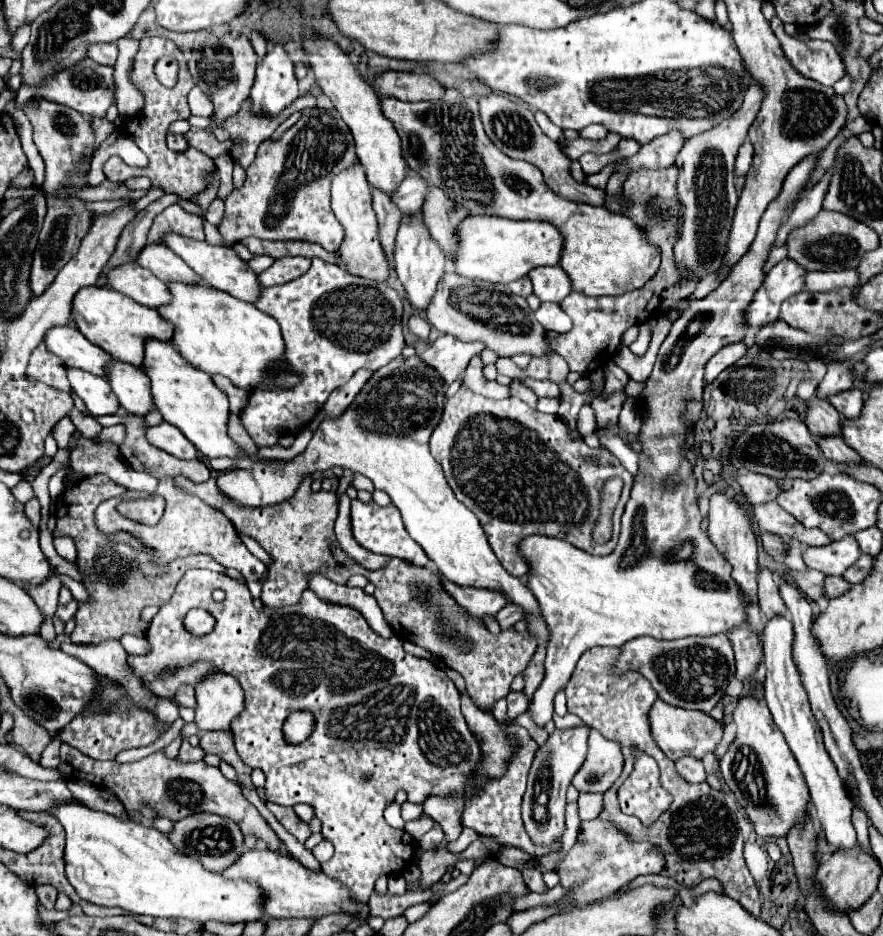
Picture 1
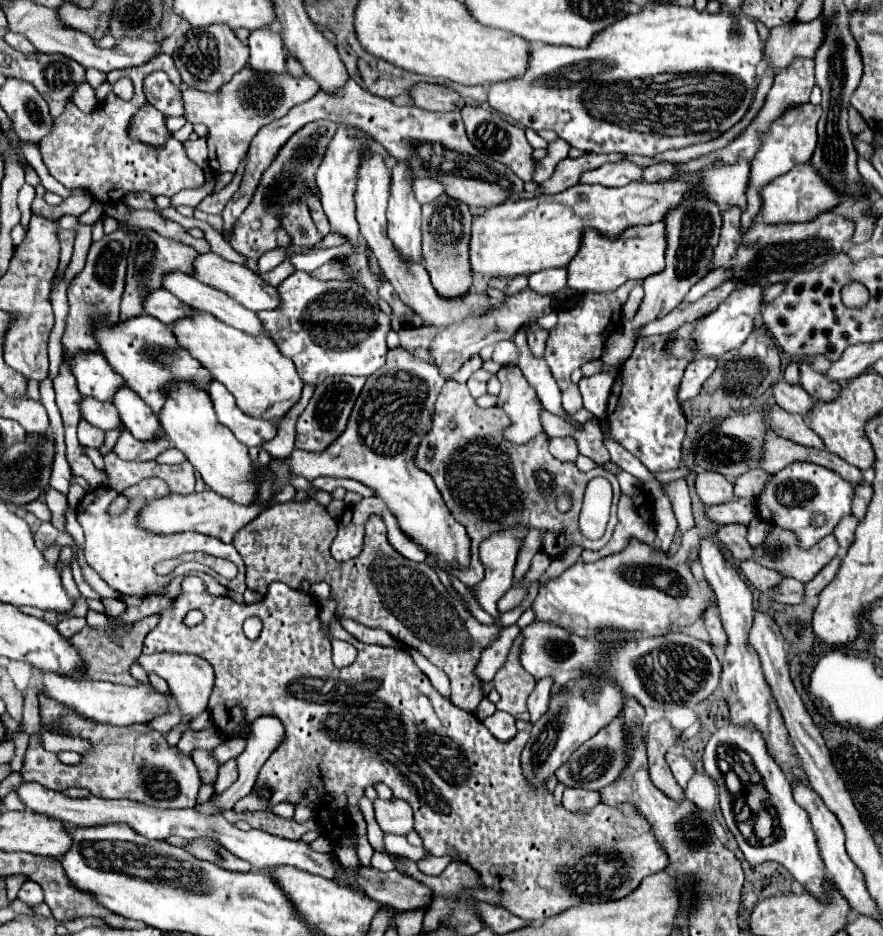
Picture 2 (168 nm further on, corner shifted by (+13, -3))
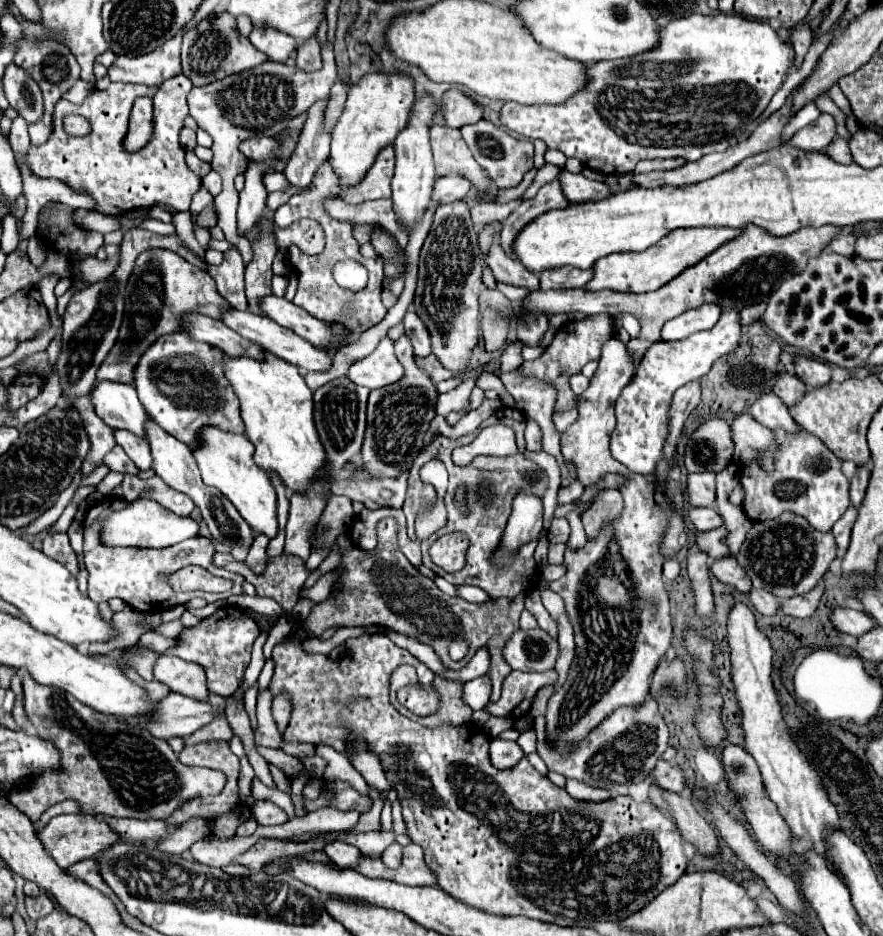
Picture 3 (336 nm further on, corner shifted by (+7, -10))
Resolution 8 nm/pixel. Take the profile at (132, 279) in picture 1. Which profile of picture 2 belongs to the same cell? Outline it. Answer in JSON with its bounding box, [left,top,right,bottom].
[144,289,192,325]

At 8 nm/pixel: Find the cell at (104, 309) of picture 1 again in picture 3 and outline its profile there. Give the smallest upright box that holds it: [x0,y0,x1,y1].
[134,332,244,446]

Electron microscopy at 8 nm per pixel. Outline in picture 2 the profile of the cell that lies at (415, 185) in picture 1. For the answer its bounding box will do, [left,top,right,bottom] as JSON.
[414,177,446,203]

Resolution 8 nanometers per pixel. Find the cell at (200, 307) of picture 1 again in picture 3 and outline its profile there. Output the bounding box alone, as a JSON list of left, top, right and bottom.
[222,352,326,492]

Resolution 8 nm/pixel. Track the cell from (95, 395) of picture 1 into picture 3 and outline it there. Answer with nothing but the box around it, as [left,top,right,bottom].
[114,430,152,470]

